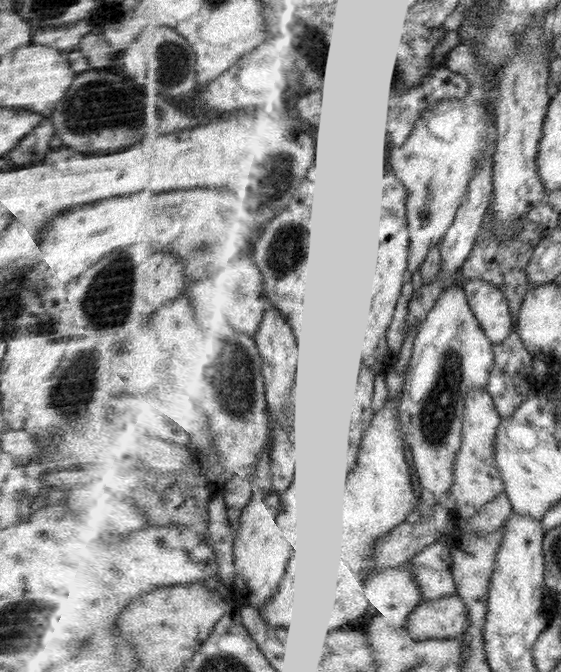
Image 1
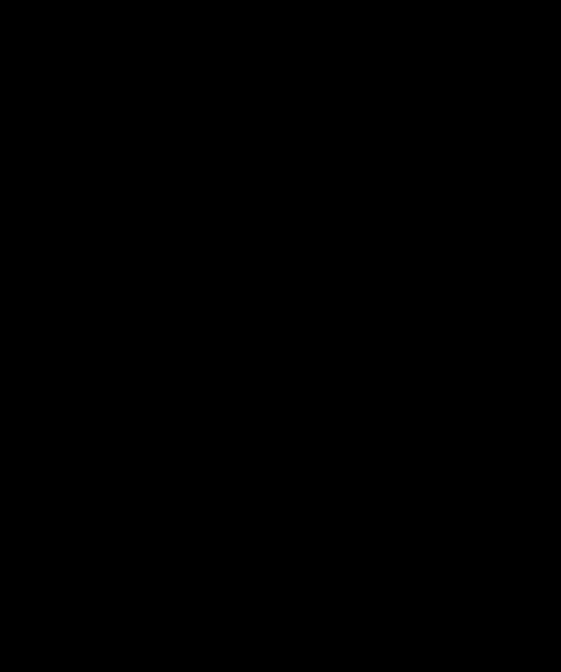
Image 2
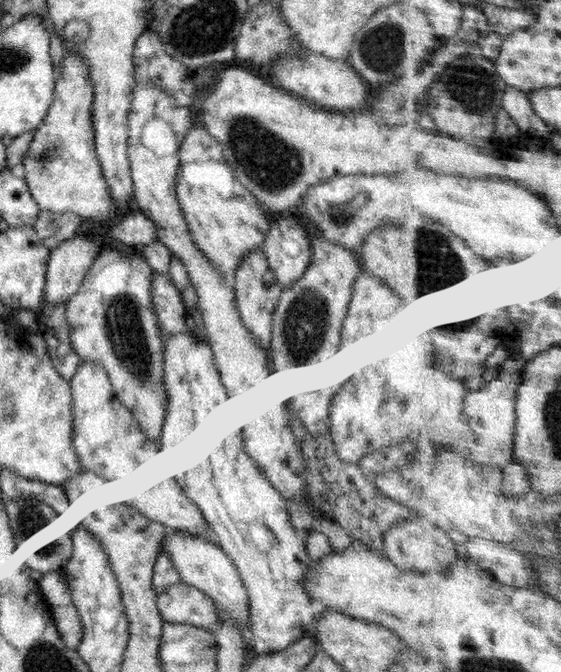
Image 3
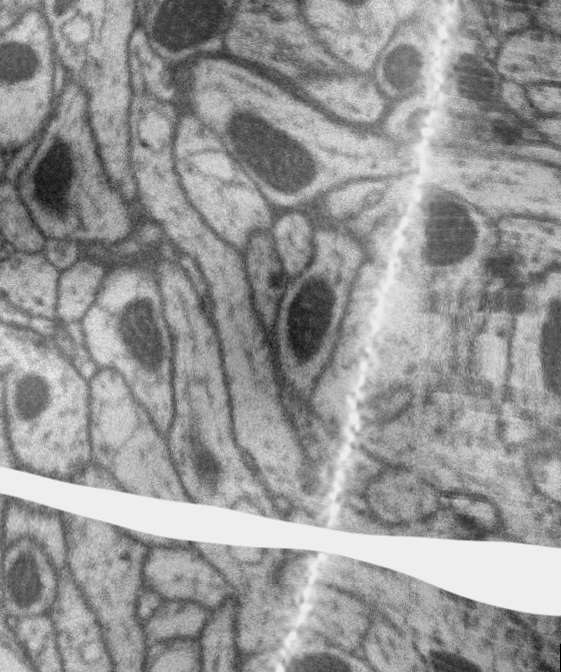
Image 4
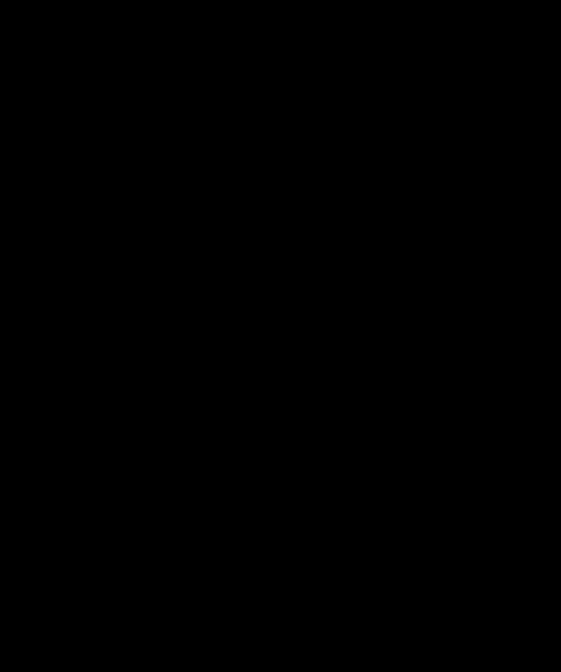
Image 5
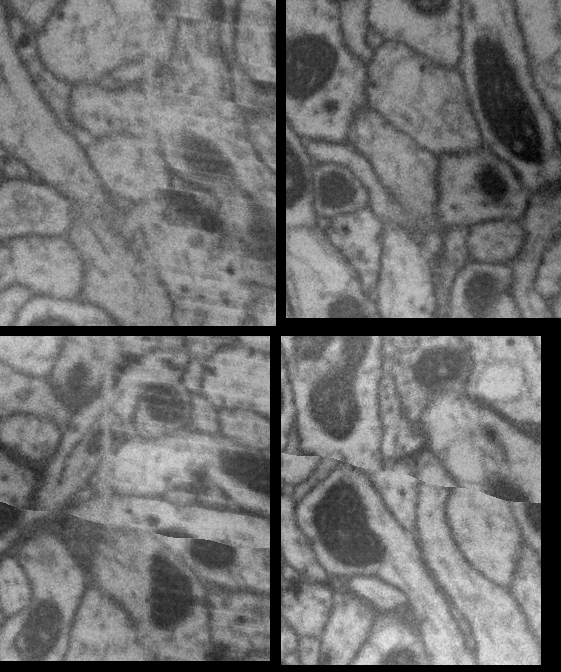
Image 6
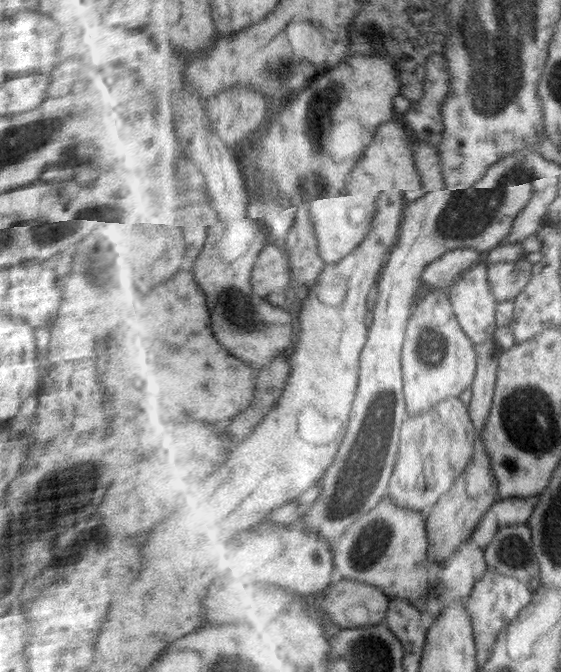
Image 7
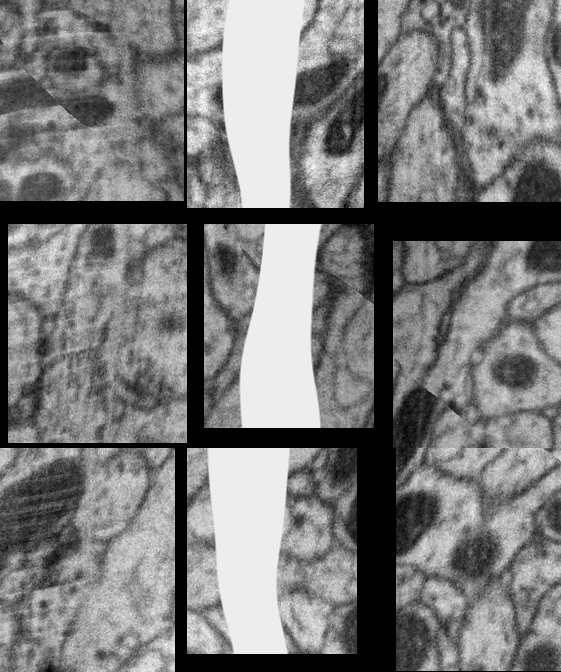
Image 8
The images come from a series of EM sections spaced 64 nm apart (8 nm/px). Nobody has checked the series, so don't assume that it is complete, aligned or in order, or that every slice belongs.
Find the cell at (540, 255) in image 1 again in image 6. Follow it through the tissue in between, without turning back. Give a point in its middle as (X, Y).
(295, 549)

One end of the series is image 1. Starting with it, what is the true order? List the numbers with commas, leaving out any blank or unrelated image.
1, 3, 4, 6, 7, 8

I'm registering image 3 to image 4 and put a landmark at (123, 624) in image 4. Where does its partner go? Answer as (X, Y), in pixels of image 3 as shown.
(137, 595)

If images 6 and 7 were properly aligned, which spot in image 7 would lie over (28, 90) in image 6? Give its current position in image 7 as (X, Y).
(265, 435)

